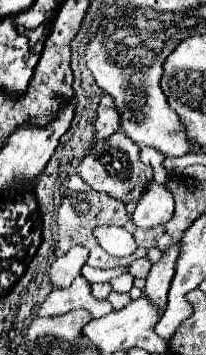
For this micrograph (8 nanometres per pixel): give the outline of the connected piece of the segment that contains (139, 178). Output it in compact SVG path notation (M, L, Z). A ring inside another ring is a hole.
M117 131L109 139L105 139L105 143L97 141L93 145L87 157L79 163L77 173L91 189L105 193L123 203L137 203L141 195L147 191L147 183L149 183L149 179L145 179L143 175L145 169L147 167L139 159L139 147L129 137L125 137L123 131Z

